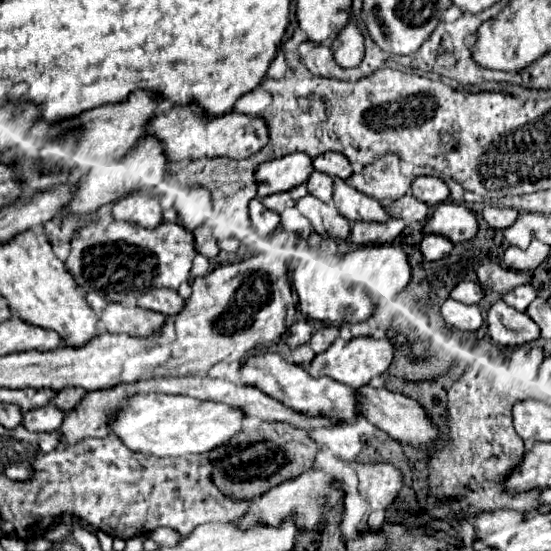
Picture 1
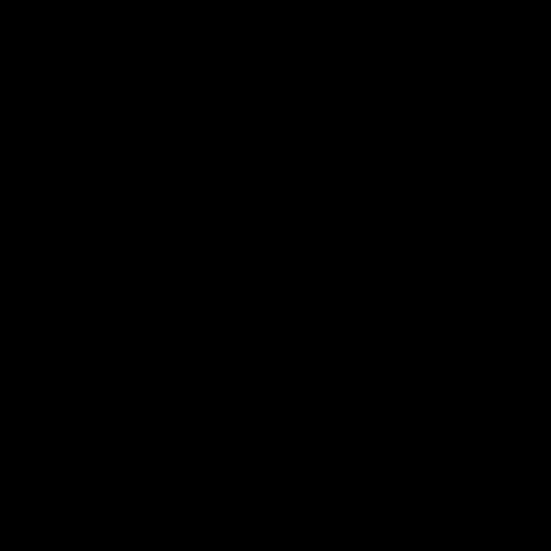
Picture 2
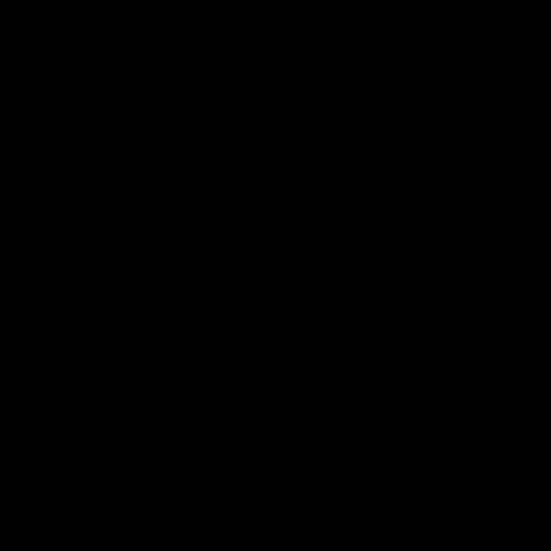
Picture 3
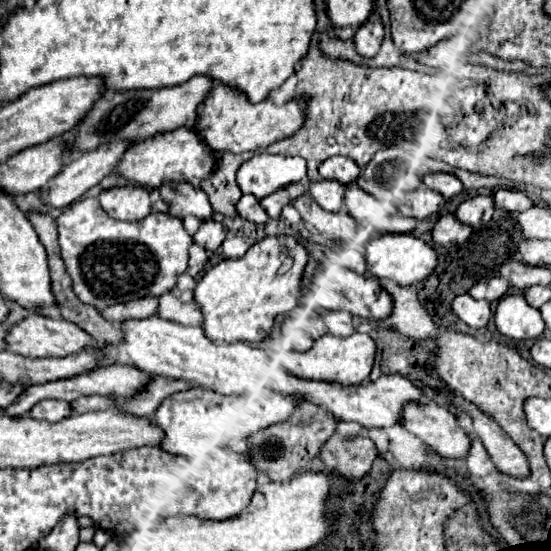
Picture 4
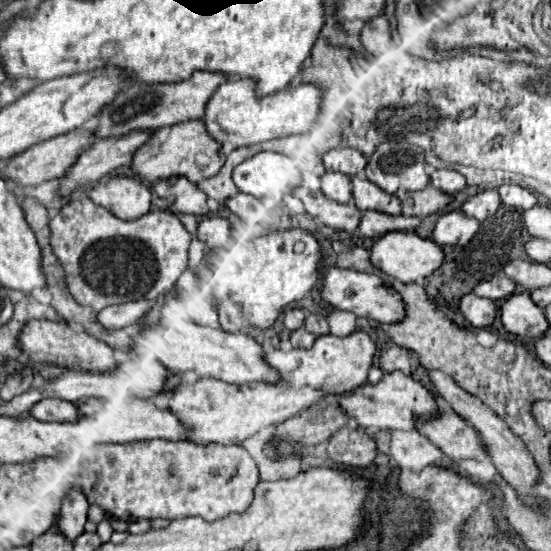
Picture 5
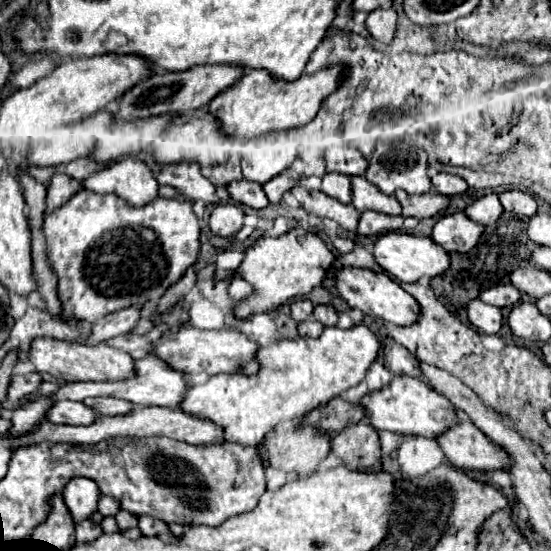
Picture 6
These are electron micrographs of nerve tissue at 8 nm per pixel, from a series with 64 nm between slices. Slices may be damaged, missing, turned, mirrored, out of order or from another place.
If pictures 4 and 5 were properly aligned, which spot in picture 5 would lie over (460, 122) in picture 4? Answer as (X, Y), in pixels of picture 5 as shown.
(461, 122)

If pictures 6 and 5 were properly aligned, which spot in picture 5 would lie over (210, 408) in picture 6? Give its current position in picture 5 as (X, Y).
(202, 405)

